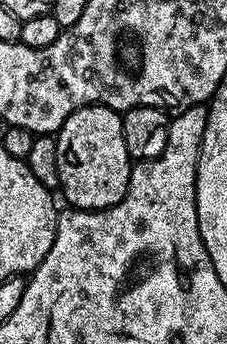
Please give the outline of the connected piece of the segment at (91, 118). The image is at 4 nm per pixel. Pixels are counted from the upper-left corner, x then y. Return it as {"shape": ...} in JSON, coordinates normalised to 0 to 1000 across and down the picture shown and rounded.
{"shape":[[[414,305],[352,311],[247,384],[251,430],[260,433],[260,526],[269,529],[264,564],[286,564],[286,578],[308,605],[361,613],[449,613],[502,602],[559,561],[577,465],[559,445],[559,419],[542,413],[542,363],[533,334],[480,311]]]}

